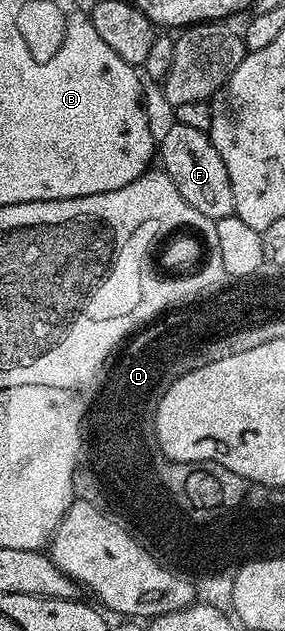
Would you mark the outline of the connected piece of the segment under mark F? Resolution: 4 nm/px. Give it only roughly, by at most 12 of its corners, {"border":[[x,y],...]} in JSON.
{"border":[[172,122],[157,157],[181,199],[235,216],[229,171],[207,133]]}

